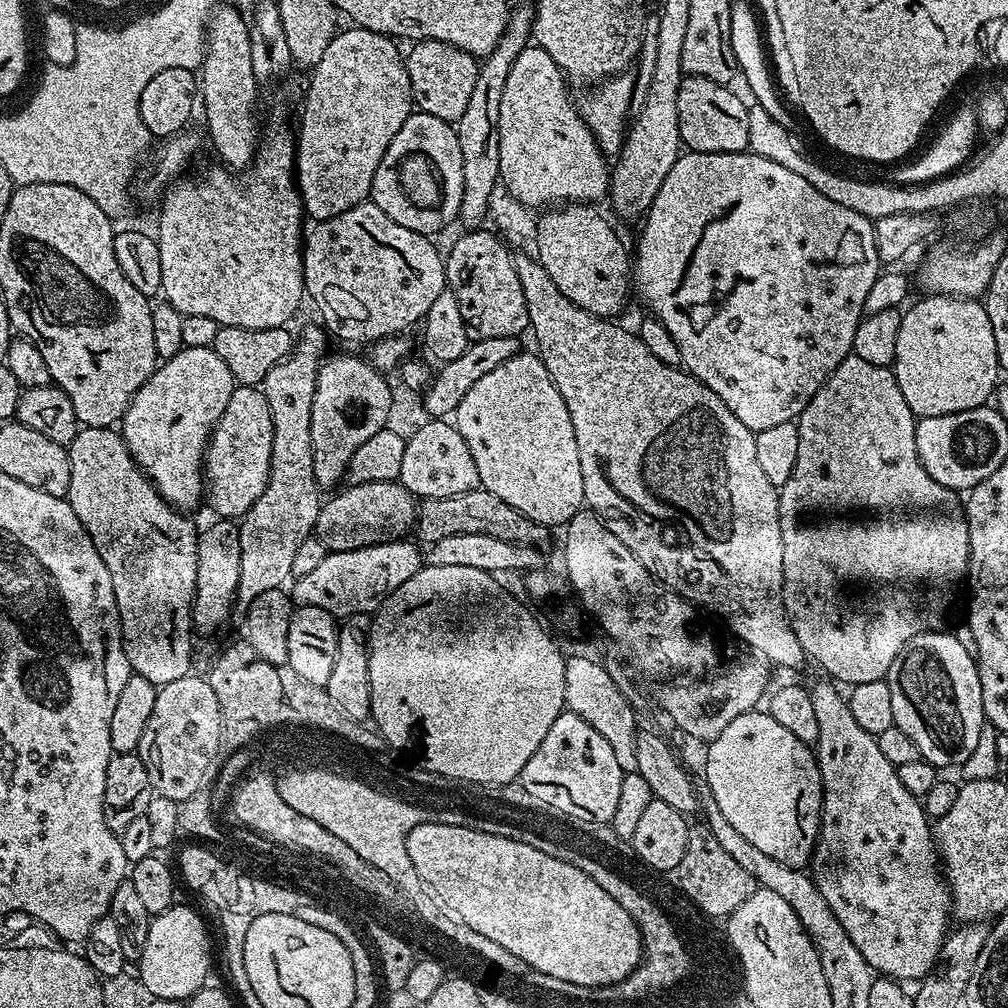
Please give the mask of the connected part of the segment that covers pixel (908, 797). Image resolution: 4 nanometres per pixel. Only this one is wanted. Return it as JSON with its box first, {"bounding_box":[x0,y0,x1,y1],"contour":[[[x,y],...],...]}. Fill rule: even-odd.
{"bounding_box":[810,678,952,982],"contour":[[[820,678],[820,681],[814,686],[811,685],[810,688],[810,702],[814,702],[814,715],[818,717],[818,738],[814,745],[814,755],[816,764],[820,768],[820,781],[824,787],[824,811],[820,814],[820,839],[817,840],[816,849],[812,852],[810,875],[818,886],[822,898],[826,898],[826,906],[830,906],[830,910],[834,910],[838,922],[842,922],[842,930],[846,930],[846,934],[850,934],[850,942],[854,942],[854,946],[858,946],[858,954],[862,954],[862,958],[866,958],[873,973],[901,982],[909,982],[908,980],[920,982],[936,964],[945,937],[950,932],[948,920],[950,921],[952,916],[952,893],[942,871],[942,861],[934,839],[934,828],[930,823],[930,818],[924,812],[921,797],[910,794],[910,790],[906,790],[906,786],[902,786],[895,766],[885,758],[882,750],[878,750],[875,736],[862,730],[862,726],[858,726],[858,722],[854,722],[854,714],[850,714],[850,706],[845,693],[843,691],[840,693],[839,690],[841,691],[828,678]]]}

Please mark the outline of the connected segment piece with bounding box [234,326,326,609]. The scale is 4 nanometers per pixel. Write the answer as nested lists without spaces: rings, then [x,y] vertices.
[[[323,327],[308,328],[295,341],[288,359],[278,362],[266,374],[262,391],[270,406],[270,422],[274,422],[274,440],[270,450],[270,472],[266,490],[239,521],[241,565],[235,603],[241,609],[250,606],[258,594],[284,588],[289,583],[298,546],[313,535],[322,492],[312,473],[312,439],[310,438],[310,406],[314,402],[316,375],[325,359]]]

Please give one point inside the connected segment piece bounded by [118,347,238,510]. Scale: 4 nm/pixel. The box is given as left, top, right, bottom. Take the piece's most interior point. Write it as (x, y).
(166, 427)

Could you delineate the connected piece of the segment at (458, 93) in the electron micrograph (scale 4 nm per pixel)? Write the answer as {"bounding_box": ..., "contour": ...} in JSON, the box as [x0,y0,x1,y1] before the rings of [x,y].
{"bounding_box":[406,40,480,125],"contour":[[[422,40],[411,45],[406,52],[408,77],[412,87],[412,103],[434,118],[442,118],[447,124],[455,125],[466,111],[470,94],[474,91],[474,82],[480,69],[477,57],[458,46],[450,46],[437,40]]]}

